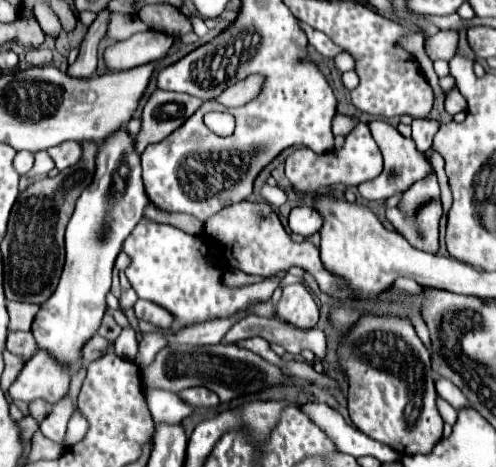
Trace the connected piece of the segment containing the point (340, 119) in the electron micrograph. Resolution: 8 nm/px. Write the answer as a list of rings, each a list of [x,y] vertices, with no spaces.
[[[335,115],[335,119],[333,119],[333,135],[335,137],[343,137],[353,129],[353,125],[355,125],[353,119],[343,117],[343,115]]]

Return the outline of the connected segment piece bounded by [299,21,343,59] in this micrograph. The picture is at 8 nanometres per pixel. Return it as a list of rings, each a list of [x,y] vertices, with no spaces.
[[[299,21],[299,25],[301,25],[301,29],[305,31],[305,35],[307,35],[307,39],[309,39],[309,45],[313,45],[321,55],[325,55],[325,57],[335,57],[335,55],[339,55],[343,49],[341,47],[337,47],[337,45],[333,45],[333,41],[329,41],[329,37],[327,35],[323,35],[321,31],[315,31],[313,27],[309,27],[309,25],[305,25],[303,21]]]

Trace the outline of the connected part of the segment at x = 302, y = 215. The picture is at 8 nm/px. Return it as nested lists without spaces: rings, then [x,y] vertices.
[[[299,205],[289,213],[289,229],[297,235],[309,237],[321,229],[321,215],[307,205]]]

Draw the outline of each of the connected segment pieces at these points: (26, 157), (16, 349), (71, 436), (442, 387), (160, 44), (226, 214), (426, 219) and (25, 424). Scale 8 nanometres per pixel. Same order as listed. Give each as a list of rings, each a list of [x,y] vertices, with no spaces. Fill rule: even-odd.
[[[19,151],[19,153],[15,155],[15,159],[13,159],[13,167],[15,167],[15,171],[17,171],[19,175],[25,175],[25,173],[33,167],[33,161],[35,161],[33,153]]]
[[[11,331],[7,337],[7,349],[13,355],[19,355],[23,359],[23,363],[27,363],[35,351],[37,351],[37,343],[33,339],[31,333],[23,333],[23,331]]]
[[[75,409],[75,413],[73,413],[73,417],[69,419],[69,427],[67,427],[67,433],[65,433],[65,441],[63,441],[63,445],[75,445],[77,441],[81,441],[83,437],[85,437],[85,433],[87,433],[87,421],[85,421],[85,417]]]
[[[439,379],[439,381],[435,383],[435,387],[437,387],[439,397],[443,397],[443,399],[445,399],[449,405],[453,405],[457,411],[469,407],[467,397],[465,397],[465,395],[451,383],[451,381],[447,381],[447,379]]]
[[[147,29],[107,47],[105,63],[109,69],[125,71],[131,67],[163,59],[171,49],[171,45],[173,45],[173,35],[157,29]]]
[[[241,201],[237,205],[229,205],[225,209],[221,209],[219,213],[215,213],[213,217],[209,217],[209,221],[205,223],[205,233],[225,251],[225,259],[227,265],[241,269],[249,275],[259,275],[259,277],[269,277],[273,273],[279,271],[287,271],[289,267],[301,267],[303,271],[311,273],[311,277],[317,281],[319,289],[323,293],[327,293],[329,297],[337,299],[337,301],[349,301],[353,297],[351,289],[343,285],[341,279],[337,279],[333,273],[329,273],[325,269],[325,265],[319,259],[319,249],[309,243],[309,241],[301,241],[295,243],[283,229],[277,213],[273,211],[273,207],[269,207],[269,203],[261,201]]]
[[[431,201],[417,213],[417,221],[409,223],[397,207],[387,209],[385,217],[395,227],[397,233],[401,233],[415,249],[437,253],[439,251],[439,219],[441,219],[441,203]]]
[[[29,415],[23,417],[21,421],[17,421],[17,425],[19,425],[19,429],[21,429],[21,439],[23,439],[25,443],[31,439],[31,435],[33,435],[33,433],[37,431],[37,427],[39,427],[37,421],[35,421],[33,417],[29,417]]]

